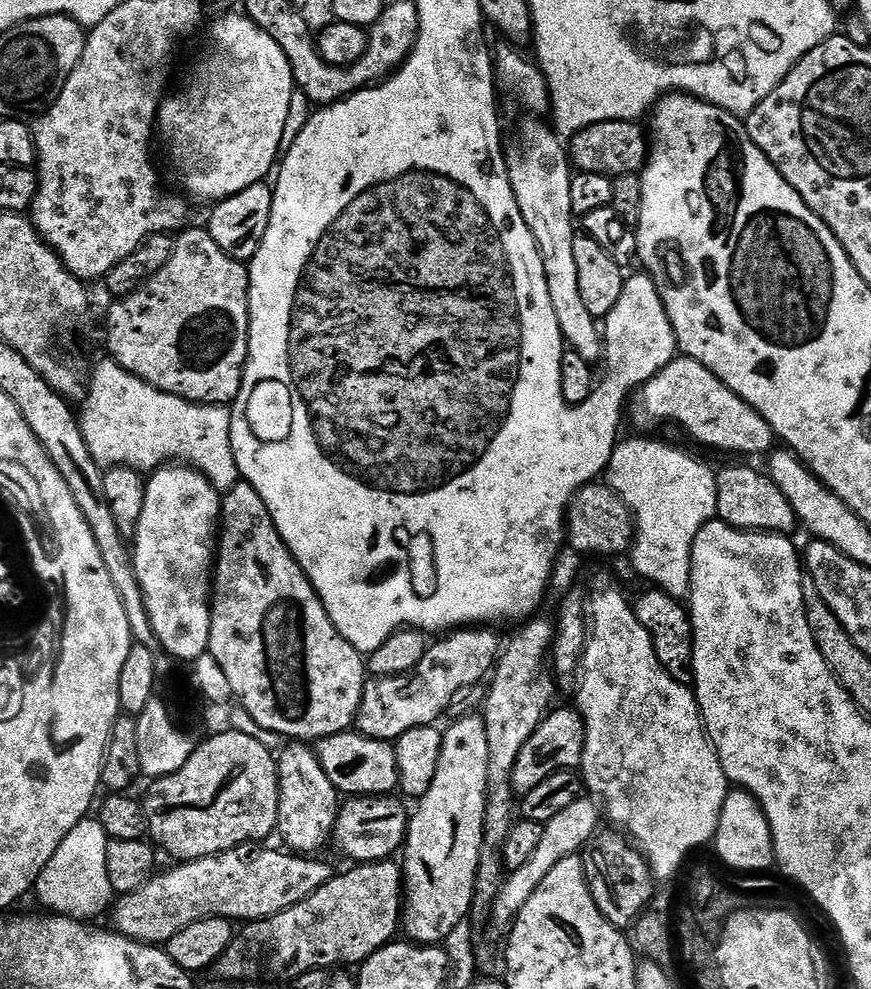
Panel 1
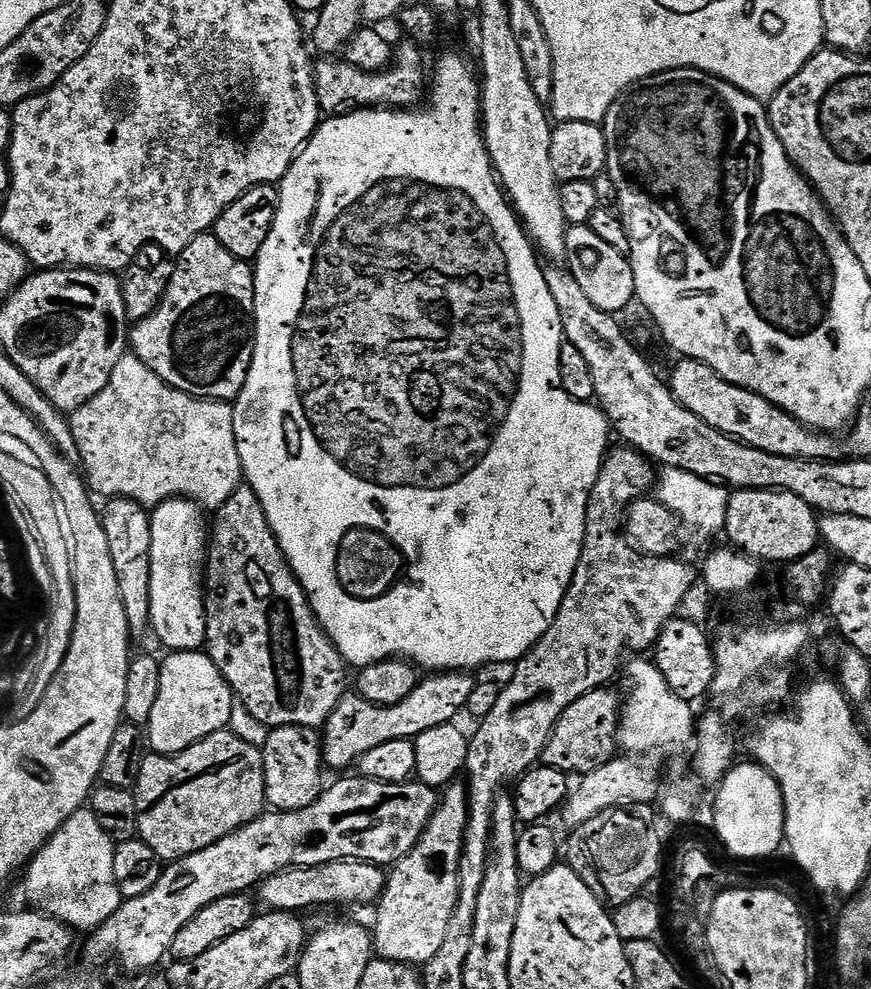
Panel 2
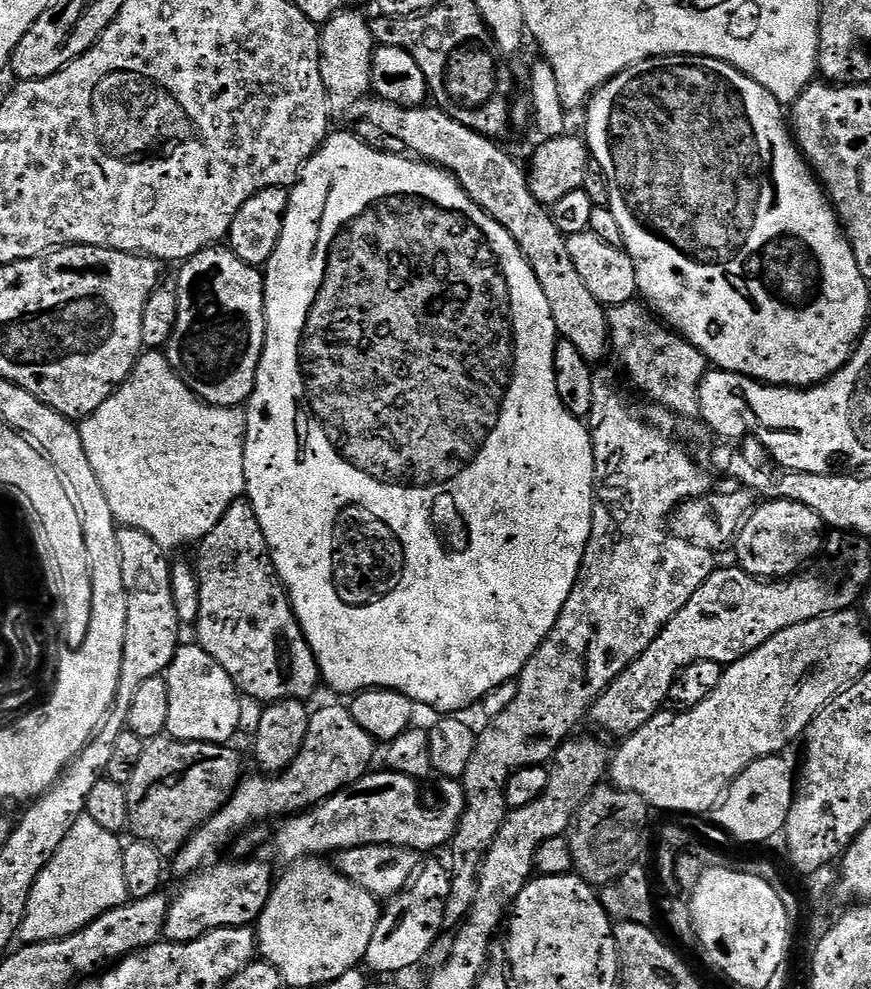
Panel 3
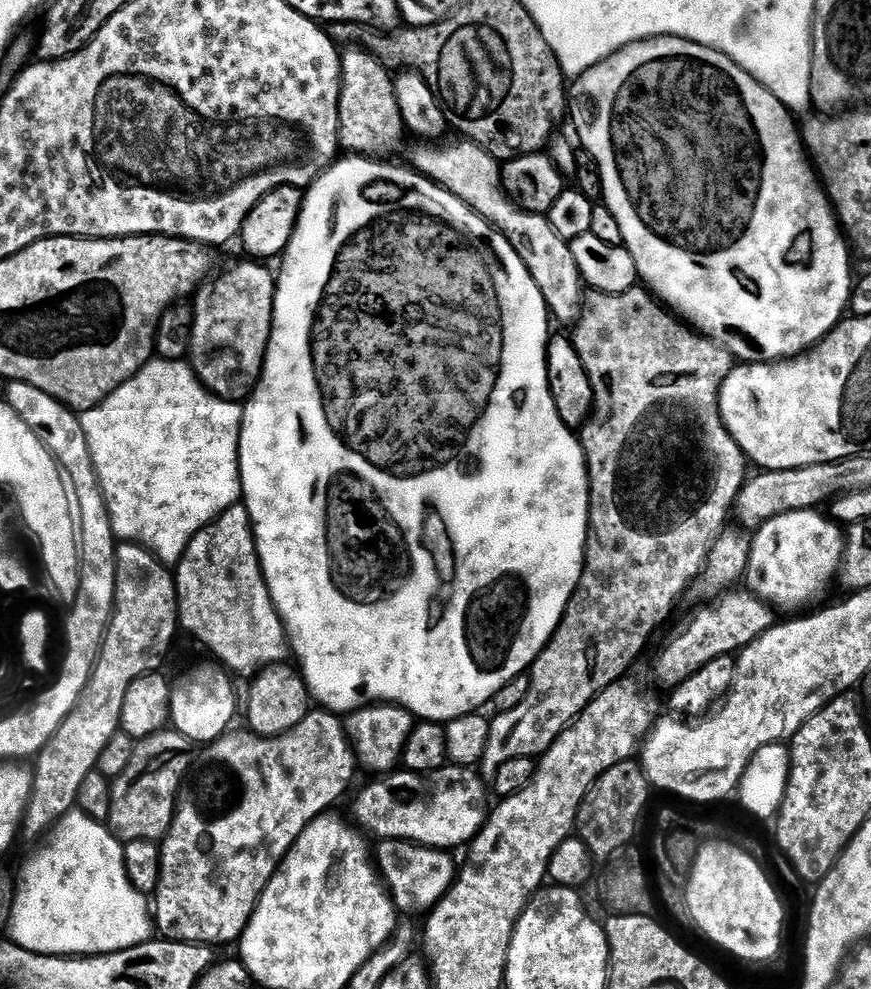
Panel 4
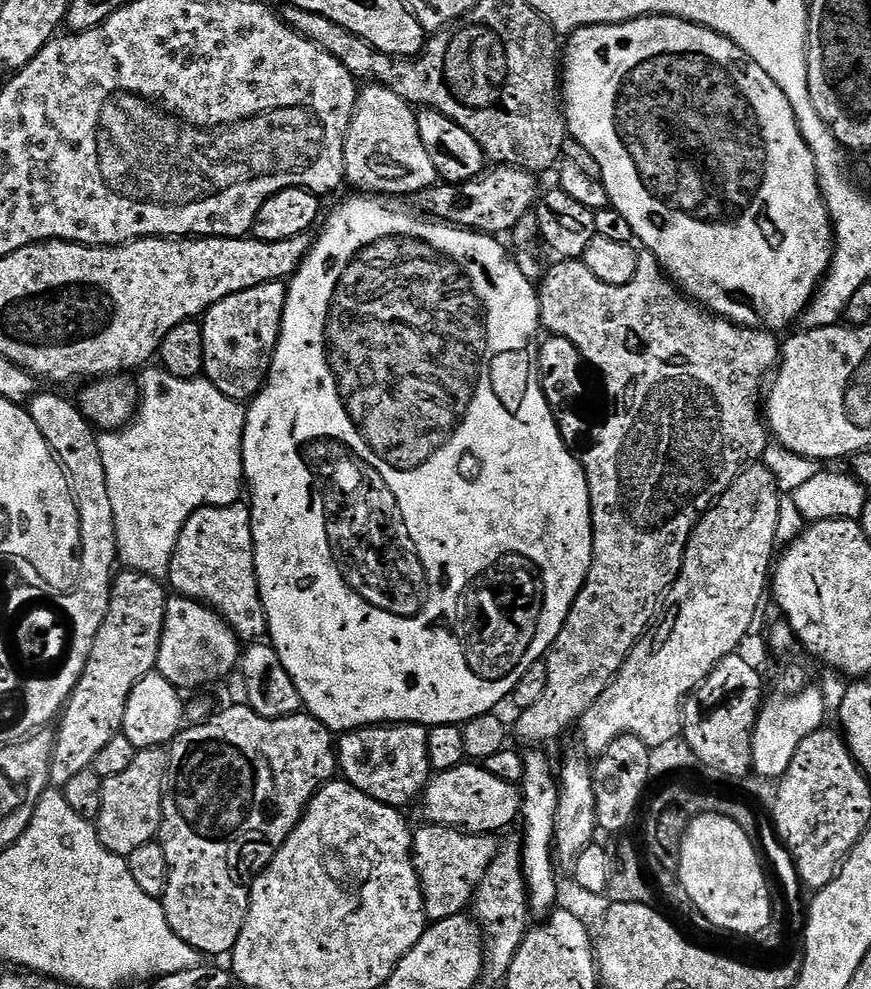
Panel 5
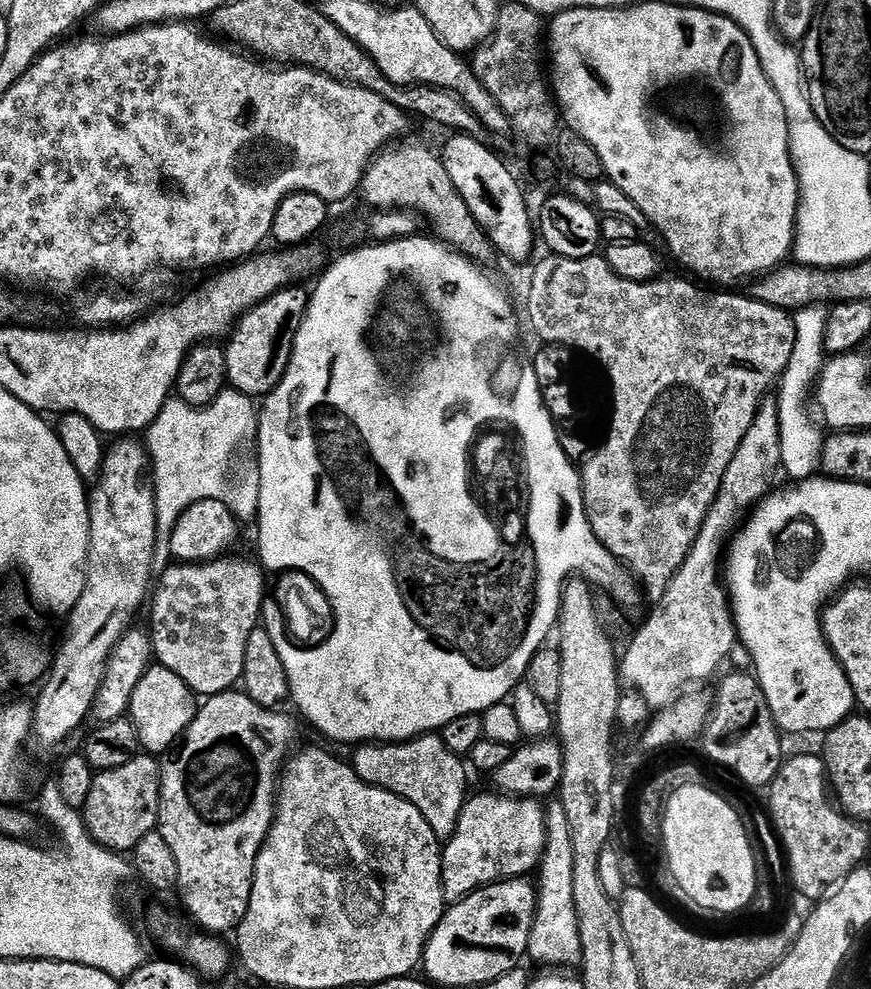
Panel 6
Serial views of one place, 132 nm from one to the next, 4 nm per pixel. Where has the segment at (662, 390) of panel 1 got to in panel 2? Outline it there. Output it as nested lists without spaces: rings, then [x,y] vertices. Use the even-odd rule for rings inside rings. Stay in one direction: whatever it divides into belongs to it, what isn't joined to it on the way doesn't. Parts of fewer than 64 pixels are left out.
[[[687,358],[679,361],[681,364],[672,372],[670,387],[672,397],[690,414],[698,414],[702,422],[714,426],[722,434],[732,436],[736,440],[754,446],[758,450],[766,450],[779,456],[793,456],[803,460],[835,461],[840,452],[839,439],[828,434],[821,434],[800,424],[790,414],[780,408],[775,408],[766,398],[754,394],[737,384],[726,382],[708,364]]]

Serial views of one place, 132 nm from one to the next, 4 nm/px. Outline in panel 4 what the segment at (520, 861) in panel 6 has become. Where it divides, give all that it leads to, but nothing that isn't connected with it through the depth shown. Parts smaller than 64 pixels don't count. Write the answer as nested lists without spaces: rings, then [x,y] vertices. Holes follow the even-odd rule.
[[[381,839],[378,868],[386,879],[394,903],[401,913],[408,912],[412,904],[421,914],[435,908],[452,888],[458,875],[458,864],[452,861],[453,853],[442,848],[428,848],[412,840]]]

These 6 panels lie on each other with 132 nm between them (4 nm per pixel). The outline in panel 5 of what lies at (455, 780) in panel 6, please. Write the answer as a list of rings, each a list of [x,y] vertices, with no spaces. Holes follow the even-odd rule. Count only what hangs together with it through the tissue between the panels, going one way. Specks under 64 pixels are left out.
[[[374,724],[339,737],[338,772],[362,794],[392,808],[403,809],[428,787],[434,773],[428,758],[428,728],[423,724]]]

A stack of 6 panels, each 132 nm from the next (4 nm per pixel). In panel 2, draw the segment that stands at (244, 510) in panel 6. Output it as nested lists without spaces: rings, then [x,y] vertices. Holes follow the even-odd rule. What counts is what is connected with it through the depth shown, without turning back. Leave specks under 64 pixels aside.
[[[125,354],[118,362],[118,366],[114,366],[114,374],[110,374],[110,382],[106,382],[106,386],[101,392],[94,398],[90,398],[90,402],[86,402],[86,406],[82,406],[77,412],[71,413],[70,416],[73,438],[78,444],[80,464],[89,489],[100,498],[111,498],[113,496],[130,498],[134,502],[138,502],[145,510],[151,510],[156,505],[173,498],[193,500],[195,504],[200,505],[205,510],[221,508],[226,502],[226,498],[230,498],[230,494],[234,494],[234,490],[241,487],[244,480],[244,467],[238,454],[238,442],[234,438],[234,414],[232,409],[231,403],[222,400],[202,400],[199,396],[191,396],[182,390],[171,388],[169,384],[162,382],[162,378],[158,378],[158,374],[154,374],[154,370],[150,370],[150,366],[146,366],[146,362],[142,362],[137,356]]]

